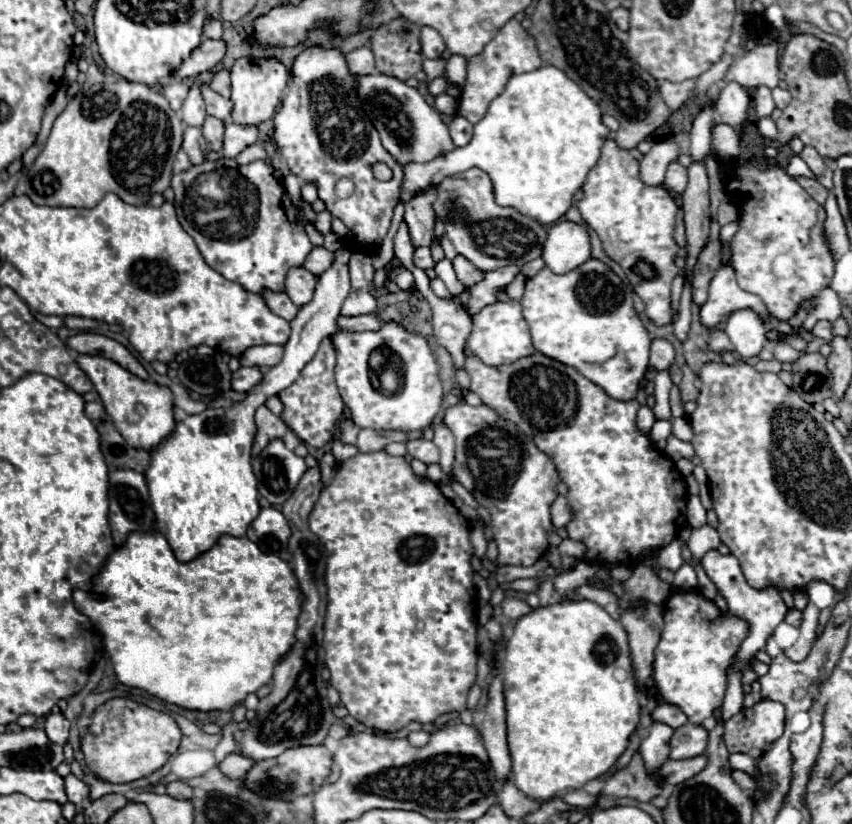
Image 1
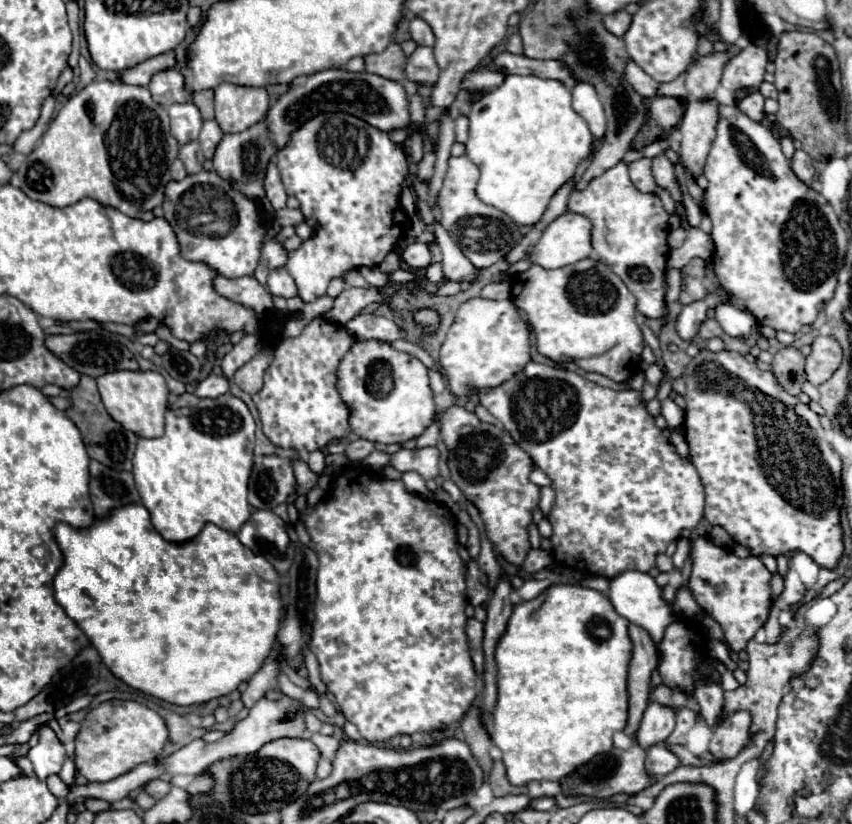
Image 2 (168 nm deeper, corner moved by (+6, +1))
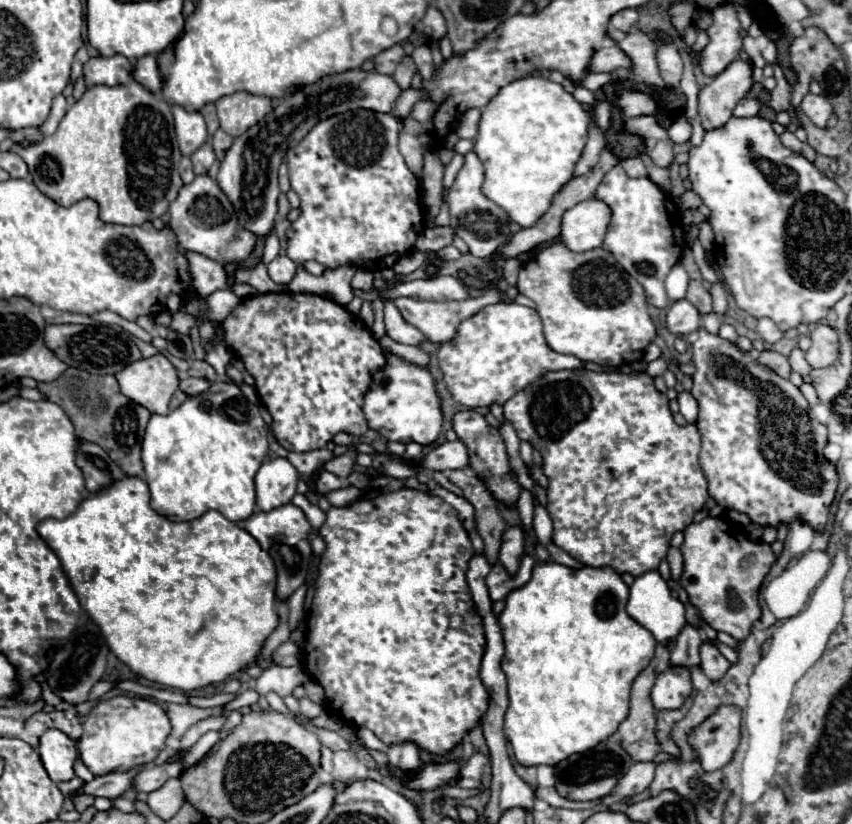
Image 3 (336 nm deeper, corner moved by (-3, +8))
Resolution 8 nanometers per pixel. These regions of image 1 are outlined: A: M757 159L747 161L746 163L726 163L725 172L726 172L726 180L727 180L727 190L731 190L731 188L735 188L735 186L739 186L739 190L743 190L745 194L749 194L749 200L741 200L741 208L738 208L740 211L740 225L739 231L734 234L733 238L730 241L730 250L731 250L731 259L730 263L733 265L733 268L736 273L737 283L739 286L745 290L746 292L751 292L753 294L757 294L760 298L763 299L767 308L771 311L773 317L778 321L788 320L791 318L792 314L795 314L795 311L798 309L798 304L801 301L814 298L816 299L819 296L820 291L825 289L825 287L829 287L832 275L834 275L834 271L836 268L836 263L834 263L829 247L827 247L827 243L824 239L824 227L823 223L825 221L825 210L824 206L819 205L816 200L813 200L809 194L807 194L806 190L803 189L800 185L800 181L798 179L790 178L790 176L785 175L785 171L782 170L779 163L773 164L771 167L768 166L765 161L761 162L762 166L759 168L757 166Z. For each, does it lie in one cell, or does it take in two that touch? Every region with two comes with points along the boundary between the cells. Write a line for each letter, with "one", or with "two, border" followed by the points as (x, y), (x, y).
A: one

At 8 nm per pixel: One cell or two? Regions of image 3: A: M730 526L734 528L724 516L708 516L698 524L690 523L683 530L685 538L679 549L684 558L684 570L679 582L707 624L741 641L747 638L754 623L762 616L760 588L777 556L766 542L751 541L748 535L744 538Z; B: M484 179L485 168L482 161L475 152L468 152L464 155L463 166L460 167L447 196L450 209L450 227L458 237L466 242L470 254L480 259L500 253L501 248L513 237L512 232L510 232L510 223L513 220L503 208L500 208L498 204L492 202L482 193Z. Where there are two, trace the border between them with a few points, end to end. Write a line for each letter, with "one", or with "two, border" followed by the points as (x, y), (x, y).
A: one
B: one

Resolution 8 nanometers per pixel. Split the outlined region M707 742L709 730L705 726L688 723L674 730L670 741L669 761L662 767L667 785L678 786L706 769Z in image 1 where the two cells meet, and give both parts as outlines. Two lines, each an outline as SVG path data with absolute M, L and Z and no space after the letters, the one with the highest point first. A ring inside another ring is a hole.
M685 724L674 730L670 741L671 760L684 760L706 753L709 730L705 726Z
M706 753L700 756L684 760L671 760L662 767L662 775L667 785L678 786L681 782L685 782L694 778L696 774L702 773L708 764L708 756Z

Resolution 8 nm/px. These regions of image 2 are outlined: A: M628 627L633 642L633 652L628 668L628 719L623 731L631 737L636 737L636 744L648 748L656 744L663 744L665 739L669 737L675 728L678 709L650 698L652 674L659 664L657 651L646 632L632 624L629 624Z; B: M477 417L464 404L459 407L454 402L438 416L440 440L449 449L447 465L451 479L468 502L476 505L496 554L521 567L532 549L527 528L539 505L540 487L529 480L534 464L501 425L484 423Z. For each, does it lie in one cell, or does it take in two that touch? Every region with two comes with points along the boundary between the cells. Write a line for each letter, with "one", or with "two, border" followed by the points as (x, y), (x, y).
A: two, border (650, 698), (642, 712), (636, 736)
B: one

